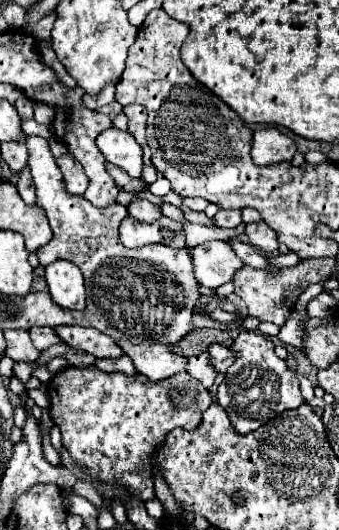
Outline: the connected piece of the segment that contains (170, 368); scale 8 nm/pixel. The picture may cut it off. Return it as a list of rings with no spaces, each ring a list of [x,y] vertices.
[[[120,339],[118,347],[134,361],[136,371],[146,375],[150,381],[160,381],[176,373],[184,373],[186,359],[178,357],[164,345],[150,345],[148,341],[140,345],[132,345],[130,341]]]

